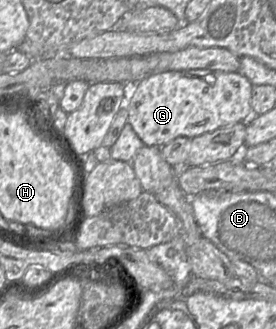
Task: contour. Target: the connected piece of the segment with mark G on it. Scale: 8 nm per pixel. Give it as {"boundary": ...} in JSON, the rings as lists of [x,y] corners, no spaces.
{"boundary":[[[194,69],[150,74],[134,84],[127,94],[128,123],[144,145],[161,147],[177,137],[194,138],[224,126],[247,122],[252,116],[253,84],[240,72]]]}

